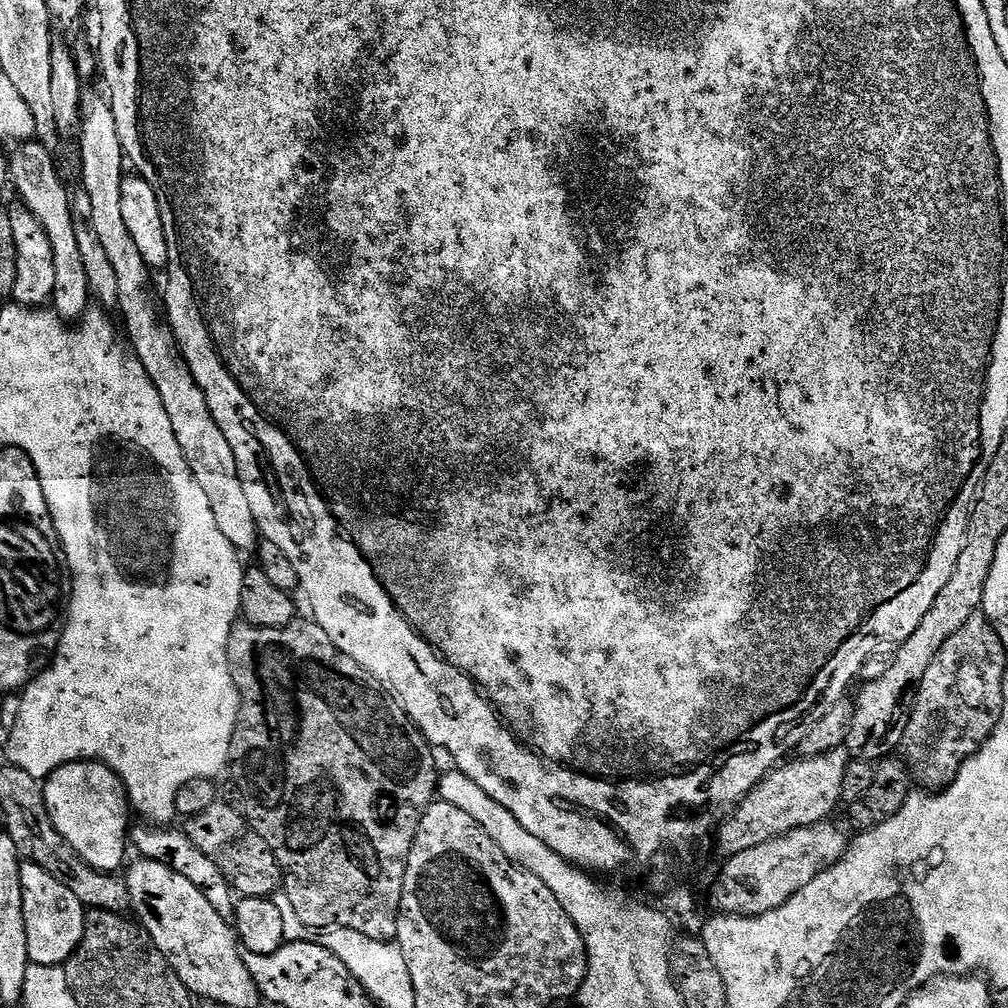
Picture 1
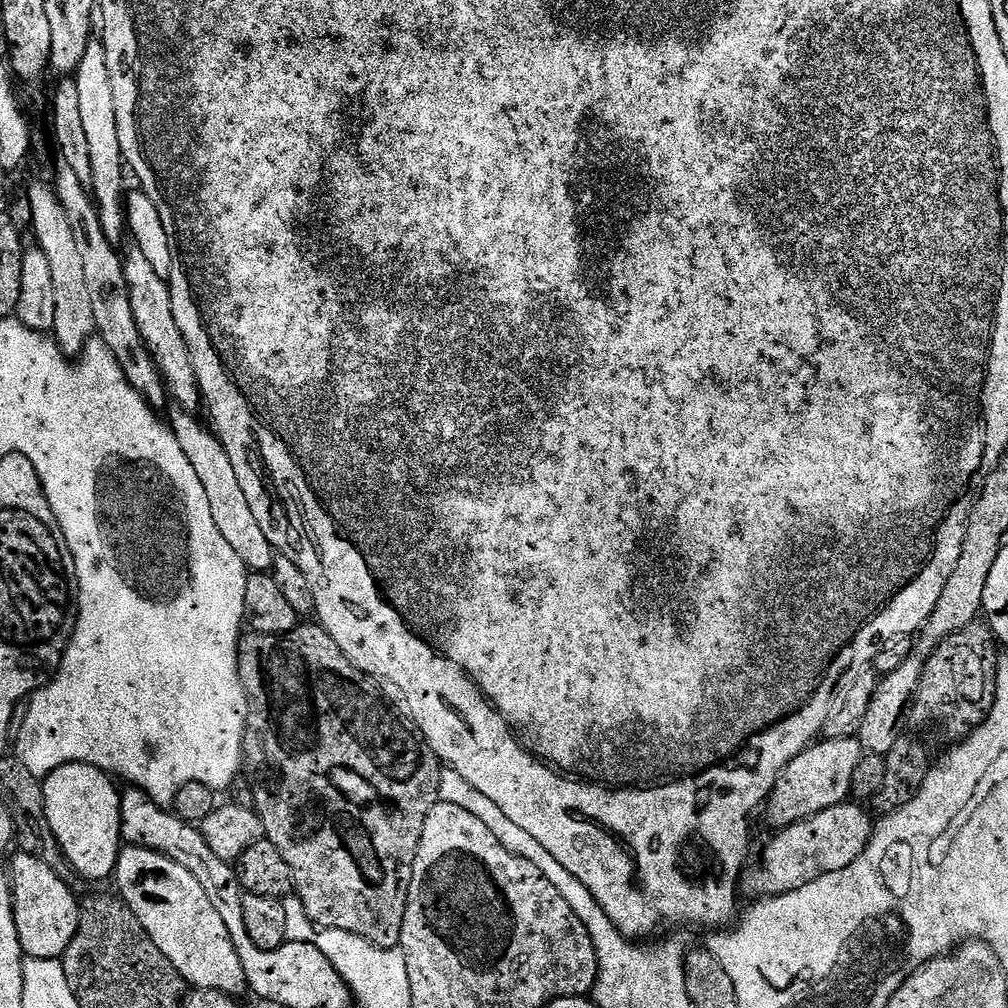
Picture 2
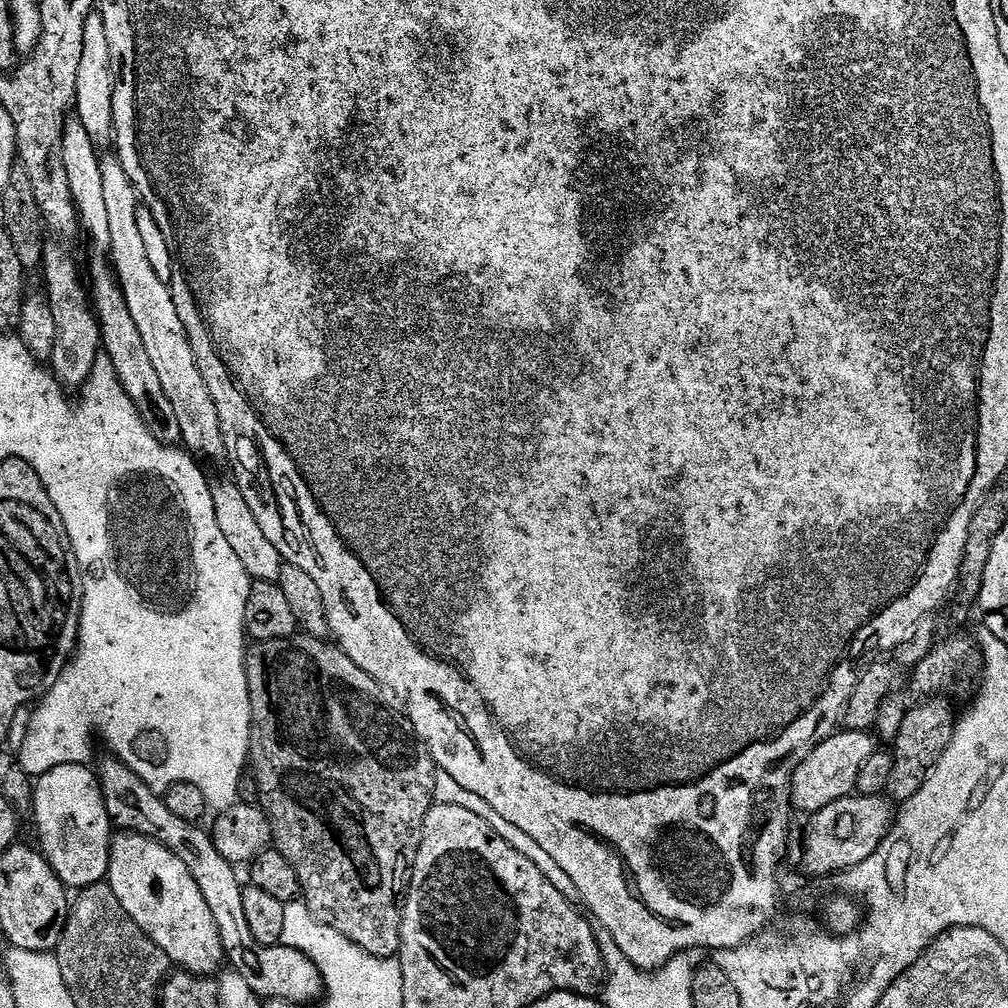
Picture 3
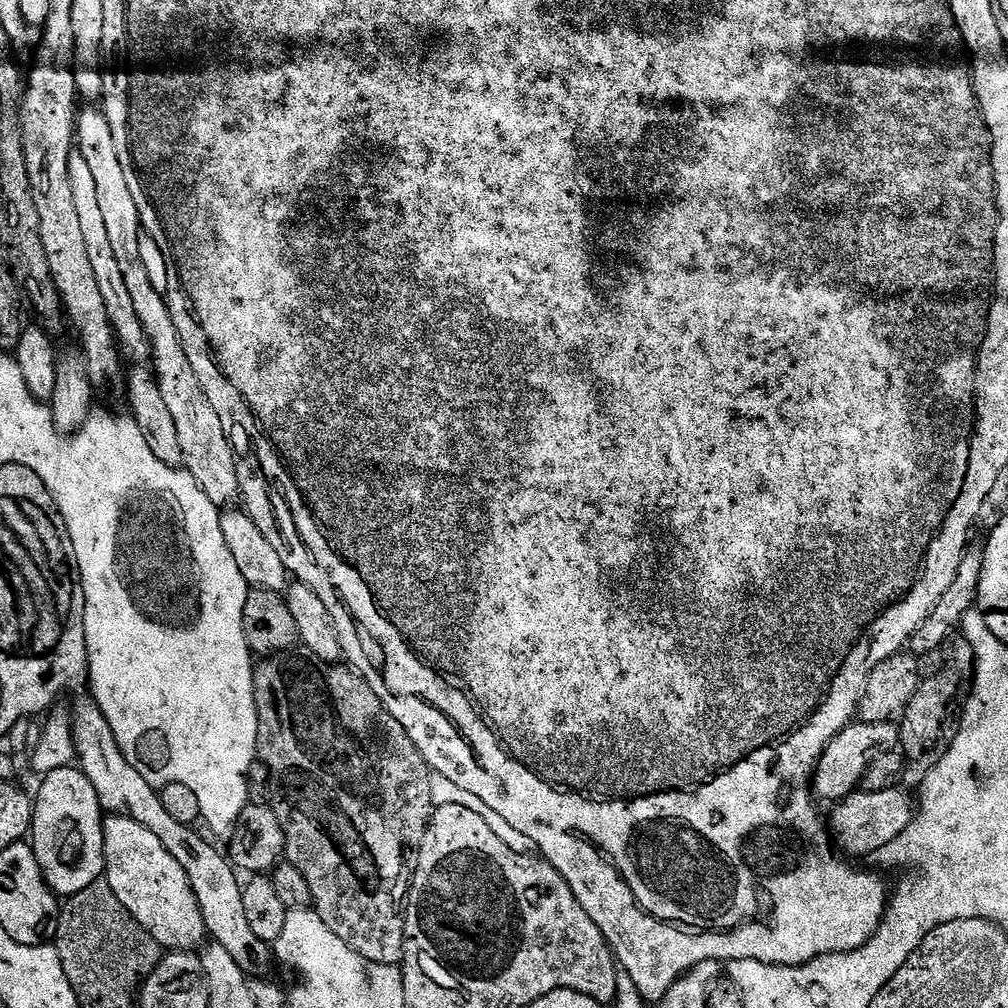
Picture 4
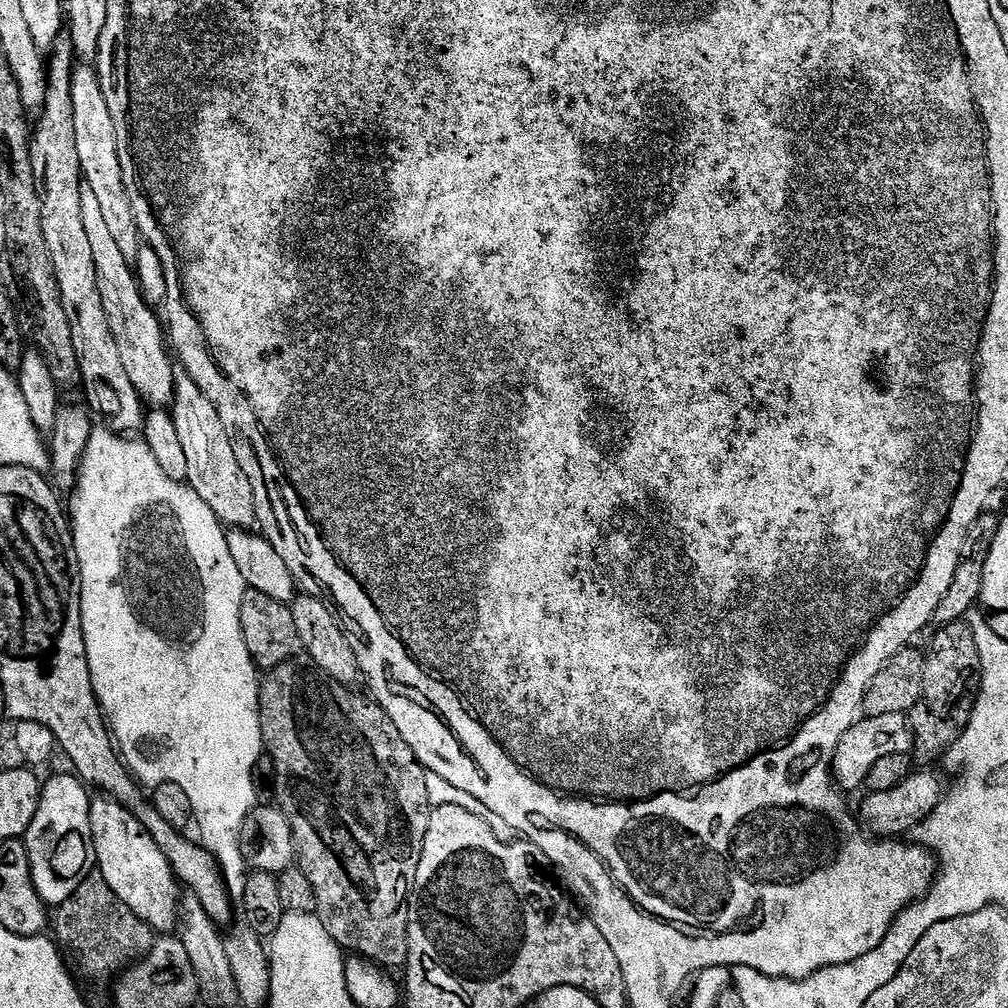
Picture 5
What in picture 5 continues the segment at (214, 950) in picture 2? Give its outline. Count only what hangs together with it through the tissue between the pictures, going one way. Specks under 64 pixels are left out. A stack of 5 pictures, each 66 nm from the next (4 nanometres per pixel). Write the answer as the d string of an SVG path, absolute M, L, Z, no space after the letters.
M103 794L92 799L90 828L94 864L98 874L142 918L142 922L150 925L157 934L172 934L178 928L178 901L182 892L178 887L178 879L173 872L166 854L158 846L158 842L139 822L134 814L130 814L116 799Z

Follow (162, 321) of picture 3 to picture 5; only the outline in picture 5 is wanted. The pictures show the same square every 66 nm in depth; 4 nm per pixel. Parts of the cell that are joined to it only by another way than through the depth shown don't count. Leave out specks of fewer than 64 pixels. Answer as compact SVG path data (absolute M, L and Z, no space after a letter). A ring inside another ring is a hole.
M84 62L72 70L72 102L74 104L74 143L78 146L78 162L83 183L94 190L96 201L102 209L102 215L114 243L118 250L130 262L135 261L136 251L142 246L142 237L134 210L130 206L130 198L122 182L122 168L118 162L121 144L117 142L114 134L114 118L108 105L105 85L96 77L96 72L91 68L91 63ZM177 371L175 378L176 389L172 395L170 415L186 454L188 487L195 490L210 510L214 510L221 524L229 529L251 529L256 524L254 492L246 474L238 466L238 458L234 458L234 446L230 446L230 438L226 434L226 426L222 426L222 418L218 418L218 410L214 410L210 398L202 394L188 372Z

